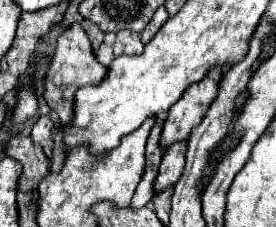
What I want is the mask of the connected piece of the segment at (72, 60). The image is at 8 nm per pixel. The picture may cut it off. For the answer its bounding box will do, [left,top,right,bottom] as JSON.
[44,24,106,126]

